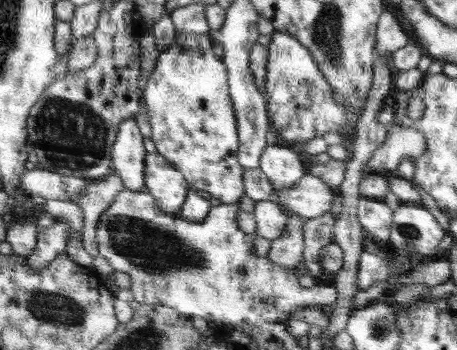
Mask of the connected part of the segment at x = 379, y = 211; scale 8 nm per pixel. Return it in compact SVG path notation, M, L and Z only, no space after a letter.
M361 197L357 204L356 218L371 239L386 244L393 224L393 213L383 200Z

